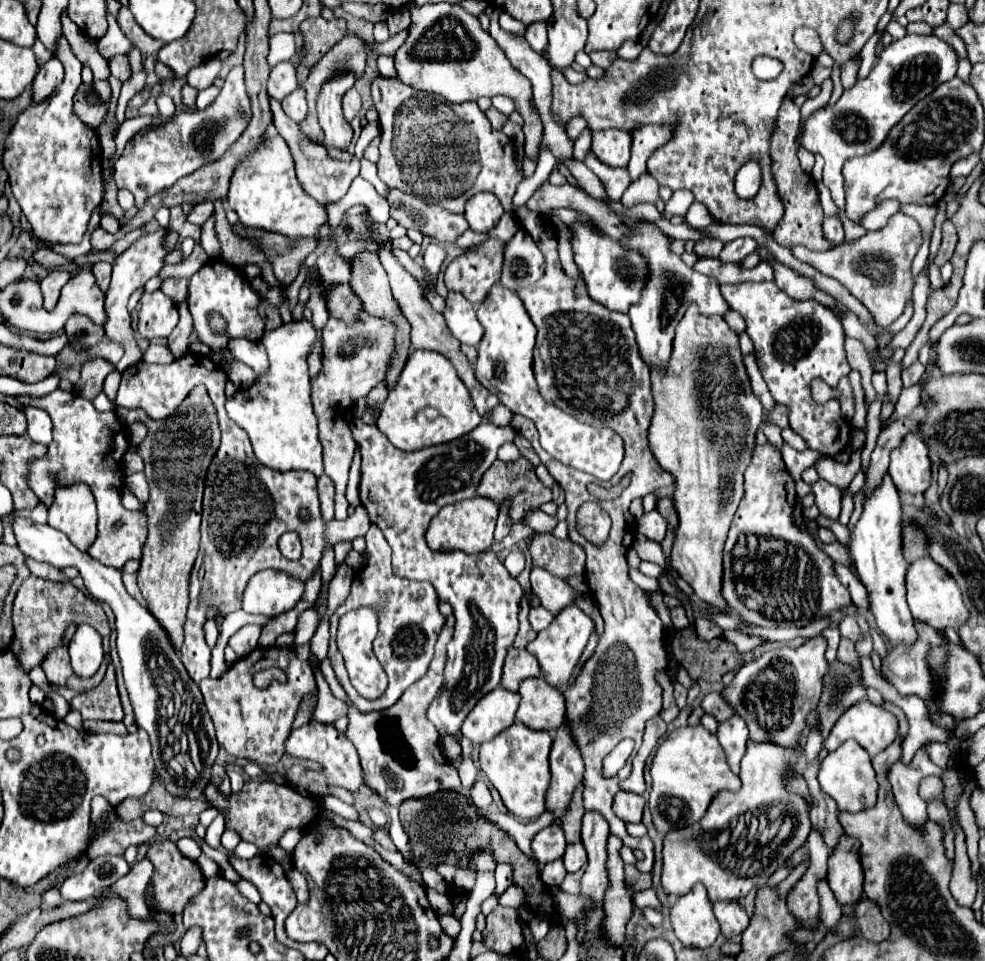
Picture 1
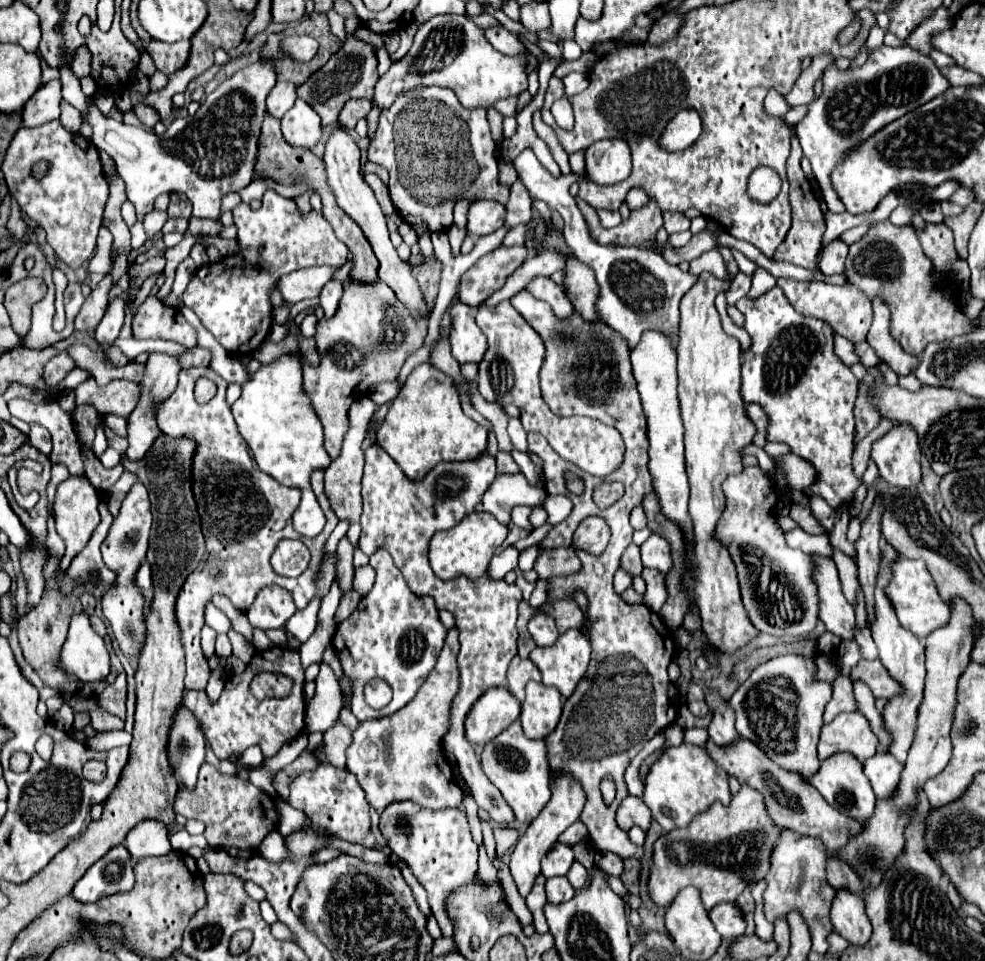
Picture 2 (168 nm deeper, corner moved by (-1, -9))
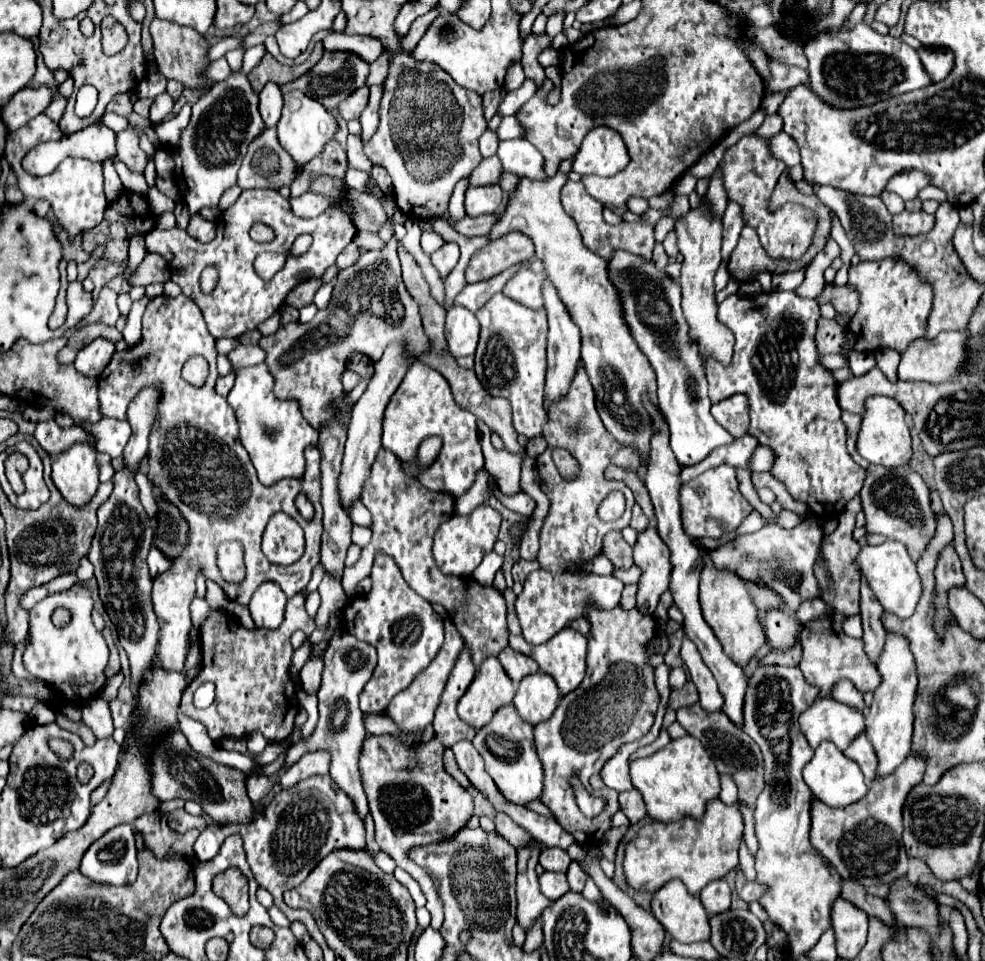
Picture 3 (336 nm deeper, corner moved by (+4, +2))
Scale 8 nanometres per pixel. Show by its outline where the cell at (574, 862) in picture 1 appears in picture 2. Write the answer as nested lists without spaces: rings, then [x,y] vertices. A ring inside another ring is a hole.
[[[574,861],[574,865],[572,865],[572,869],[568,871],[568,881],[572,883],[572,887],[578,891],[578,889],[582,889],[584,885],[586,885],[586,877],[588,877],[588,871],[584,869],[584,865],[582,863],[578,863],[578,861]]]

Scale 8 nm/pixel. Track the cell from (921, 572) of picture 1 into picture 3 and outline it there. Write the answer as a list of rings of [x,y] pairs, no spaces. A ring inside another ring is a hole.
[[[887,540],[879,546],[863,546],[859,552],[859,570],[865,574],[871,590],[887,612],[893,612],[903,620],[913,616],[915,606],[923,594],[923,584],[915,562],[911,560],[907,548],[903,548],[901,542]]]

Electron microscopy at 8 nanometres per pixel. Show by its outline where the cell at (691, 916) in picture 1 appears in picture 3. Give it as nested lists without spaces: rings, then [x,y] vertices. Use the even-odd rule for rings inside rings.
[[[671,880],[659,892],[653,894],[651,910],[663,928],[679,942],[707,942],[709,916],[697,896],[691,896],[683,888],[681,880]]]

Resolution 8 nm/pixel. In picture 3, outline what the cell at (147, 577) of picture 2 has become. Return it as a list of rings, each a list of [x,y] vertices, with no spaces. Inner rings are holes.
[[[151,546],[149,556],[147,556],[147,564],[149,564],[151,578],[155,578],[155,576],[159,576],[161,572],[165,572],[171,566],[171,560],[167,560],[155,546]]]

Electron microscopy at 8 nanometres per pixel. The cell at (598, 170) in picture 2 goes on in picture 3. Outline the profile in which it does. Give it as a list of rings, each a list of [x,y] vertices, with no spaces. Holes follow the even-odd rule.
[[[609,126],[593,128],[575,156],[573,170],[581,176],[615,176],[629,164],[629,154],[619,132]]]

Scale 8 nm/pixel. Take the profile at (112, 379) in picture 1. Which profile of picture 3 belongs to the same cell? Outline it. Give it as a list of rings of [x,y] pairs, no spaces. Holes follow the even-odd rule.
[[[103,418],[101,424],[85,424],[85,428],[97,438],[97,452],[107,452],[111,458],[119,458],[129,436],[131,426],[127,420]]]

